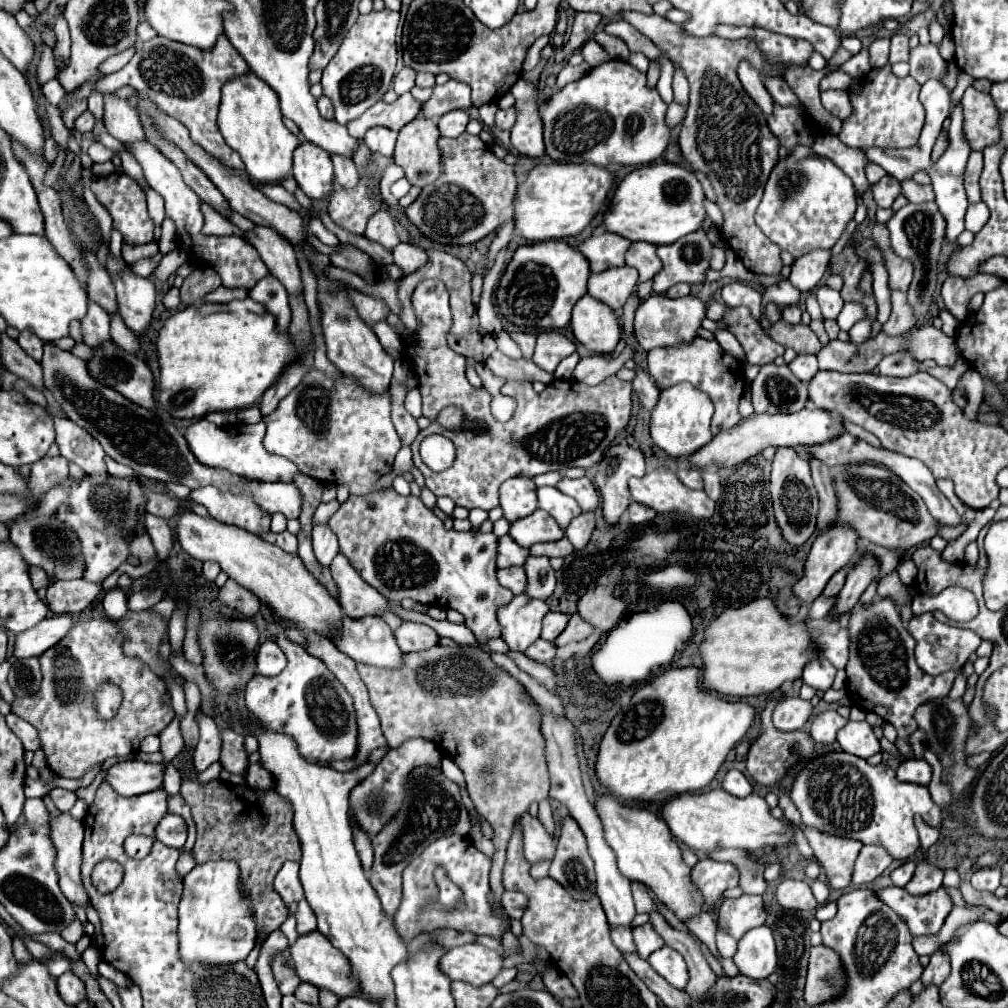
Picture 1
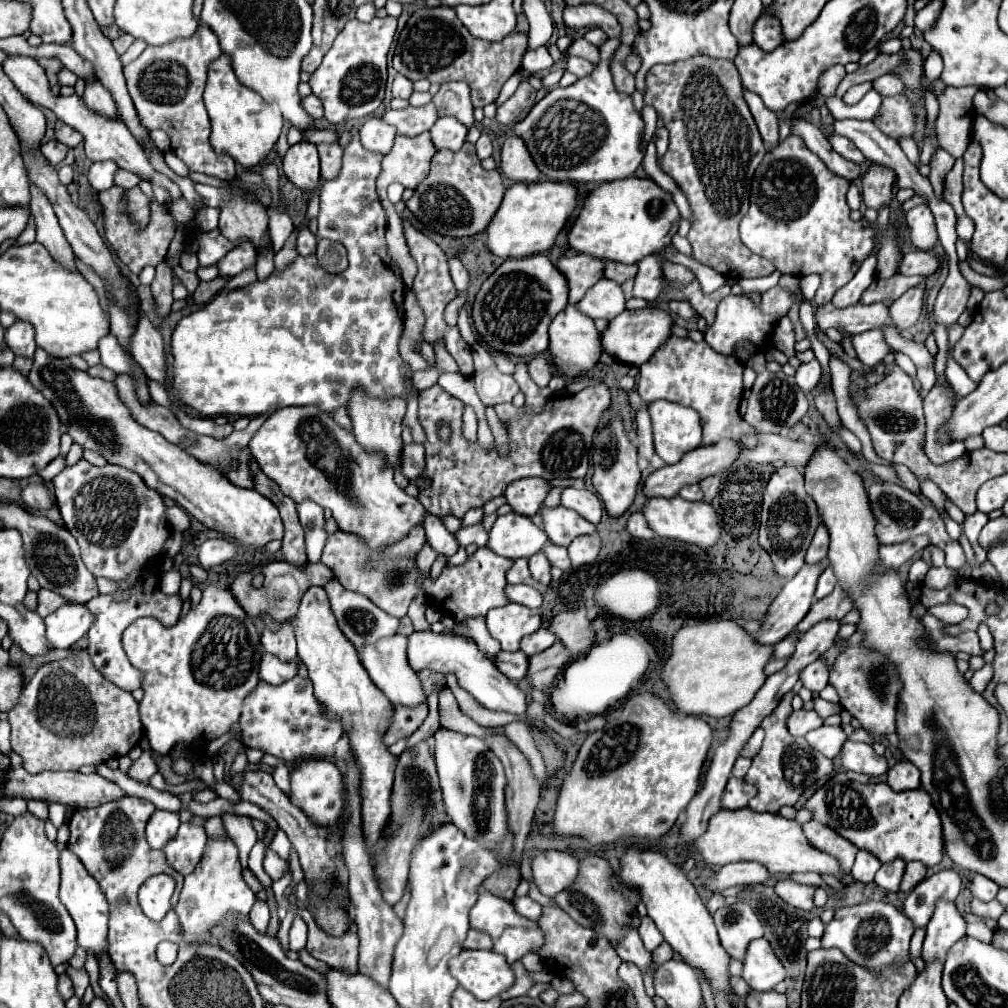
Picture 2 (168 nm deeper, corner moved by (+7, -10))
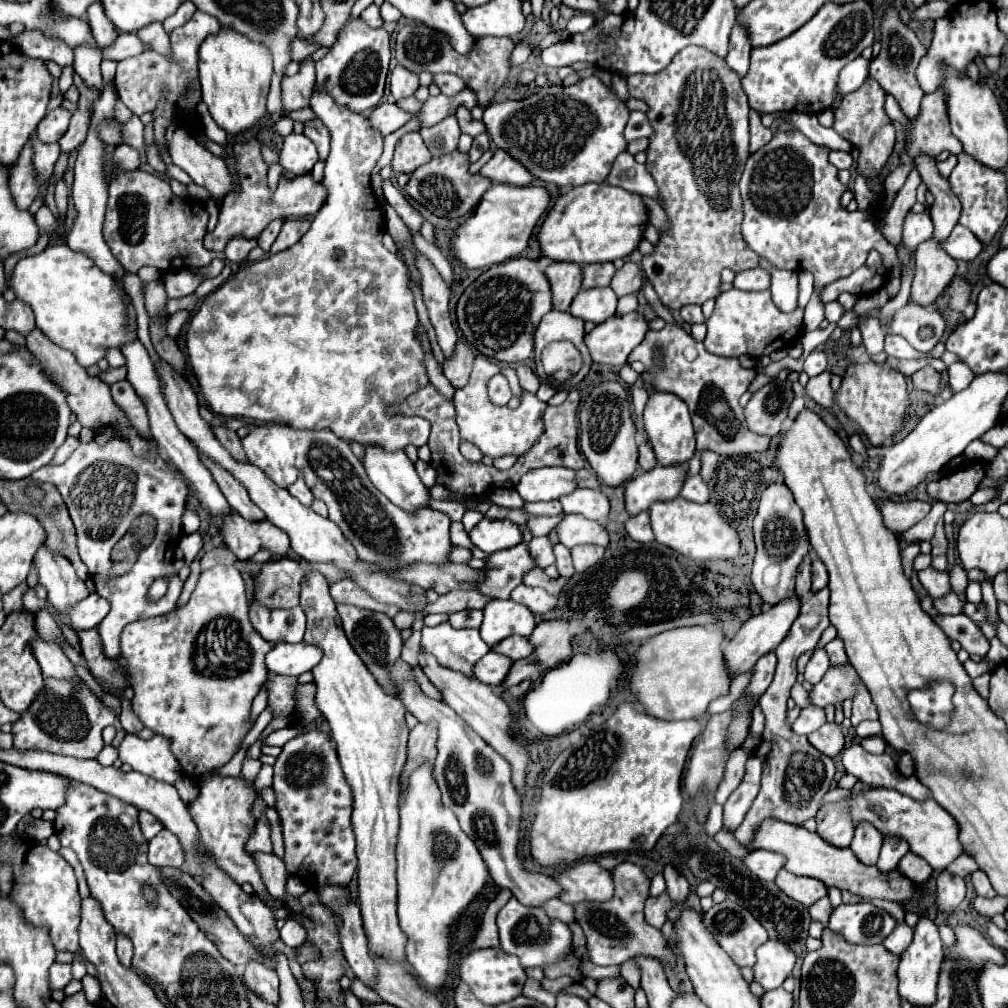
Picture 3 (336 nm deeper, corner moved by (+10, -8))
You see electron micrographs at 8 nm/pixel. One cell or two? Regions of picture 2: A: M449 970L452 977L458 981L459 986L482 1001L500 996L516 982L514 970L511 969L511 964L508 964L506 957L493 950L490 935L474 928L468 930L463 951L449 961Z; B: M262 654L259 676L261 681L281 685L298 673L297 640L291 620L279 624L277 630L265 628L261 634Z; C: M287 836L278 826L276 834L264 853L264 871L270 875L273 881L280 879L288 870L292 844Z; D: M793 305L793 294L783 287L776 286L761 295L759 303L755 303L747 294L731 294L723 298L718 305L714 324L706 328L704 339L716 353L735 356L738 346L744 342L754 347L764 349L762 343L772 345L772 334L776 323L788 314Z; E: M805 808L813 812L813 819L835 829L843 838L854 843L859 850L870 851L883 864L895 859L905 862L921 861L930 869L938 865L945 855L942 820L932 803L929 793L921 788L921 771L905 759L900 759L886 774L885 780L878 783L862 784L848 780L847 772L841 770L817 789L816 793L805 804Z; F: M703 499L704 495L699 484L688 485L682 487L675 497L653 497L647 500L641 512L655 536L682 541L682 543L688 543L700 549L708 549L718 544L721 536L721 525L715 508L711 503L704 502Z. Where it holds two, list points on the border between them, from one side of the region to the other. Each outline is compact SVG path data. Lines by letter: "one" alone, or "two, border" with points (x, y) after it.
A: two, border (463, 950), (478, 949), (492, 950)
B: two, border (263, 651), (274, 654), (283, 661), (295, 660)
C: two, border (268, 846), (278, 854), (288, 864)
D: one
E: two, border (885, 779), (897, 791), (920, 788)
F: two, border (677, 495), (687, 500), (703, 500)

